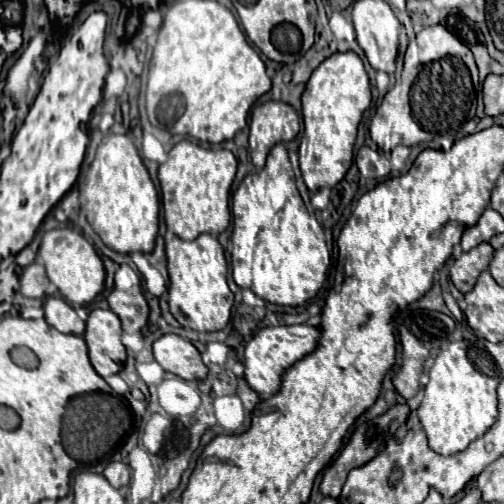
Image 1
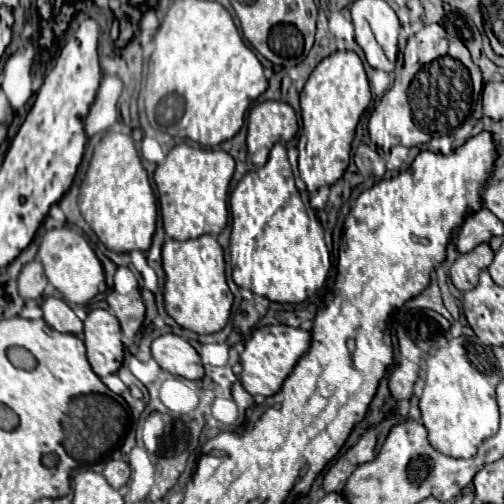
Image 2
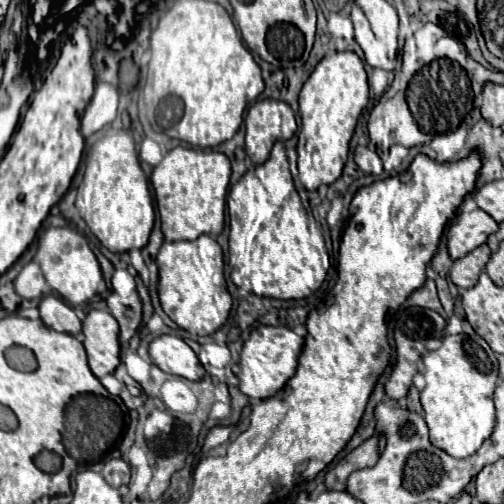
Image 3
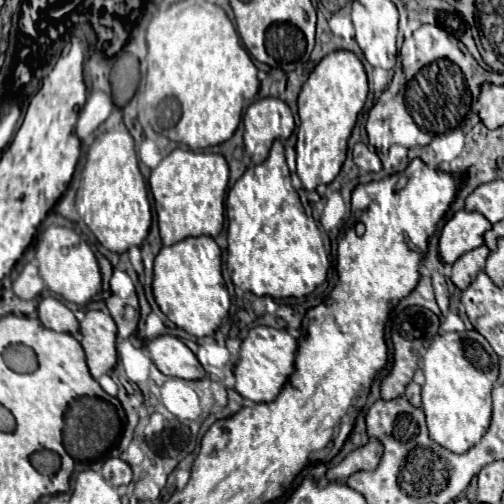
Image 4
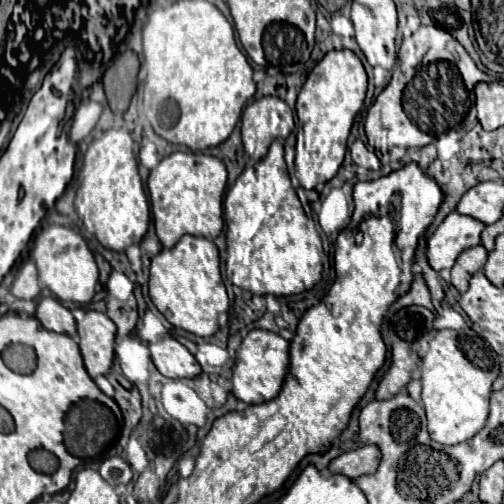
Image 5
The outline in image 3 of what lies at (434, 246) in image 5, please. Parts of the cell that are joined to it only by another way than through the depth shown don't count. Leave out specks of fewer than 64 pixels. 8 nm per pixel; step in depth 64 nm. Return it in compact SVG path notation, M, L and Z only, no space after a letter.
M480 208L458 214L456 222L448 228L450 256L454 260L466 256L470 250L484 244L488 240L488 236L496 232L496 228L498 228L498 222L492 220L492 216L488 216Z

